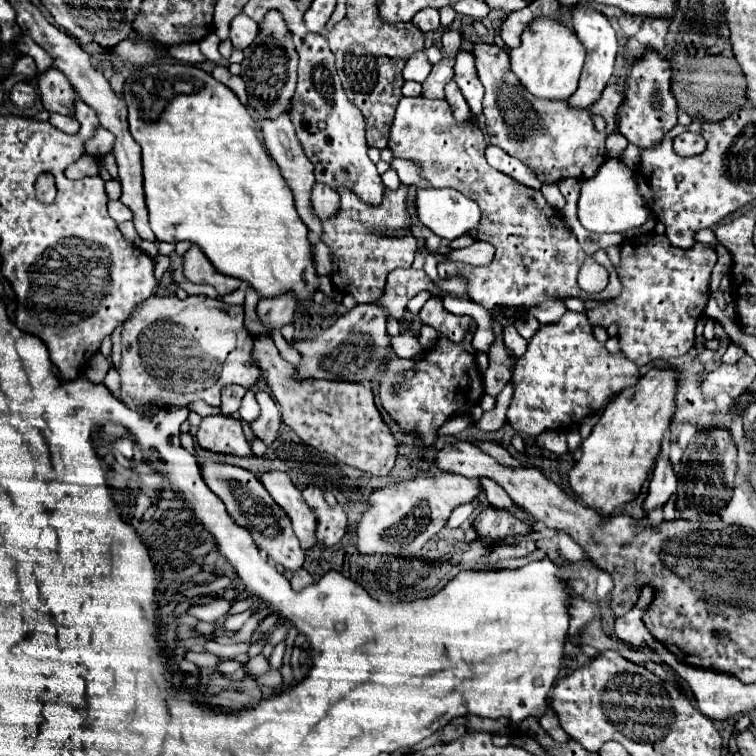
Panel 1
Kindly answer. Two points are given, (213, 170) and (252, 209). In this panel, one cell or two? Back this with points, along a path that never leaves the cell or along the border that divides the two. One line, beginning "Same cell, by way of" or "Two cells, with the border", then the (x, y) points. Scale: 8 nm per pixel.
Same cell, by way of (234, 189)

